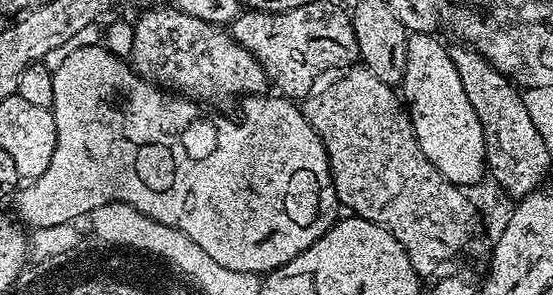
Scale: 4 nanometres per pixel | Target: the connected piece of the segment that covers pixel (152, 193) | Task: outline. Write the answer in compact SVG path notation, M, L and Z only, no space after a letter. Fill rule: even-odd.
M105 44L82 45L79 49L73 49L71 48L65 54L67 57L59 63L58 69L53 70L52 112L56 119L56 151L52 151L52 163L48 163L48 171L44 171L44 175L40 175L35 181L23 184L16 193L16 198L18 197L16 217L23 226L36 230L54 227L57 224L74 223L78 221L77 217L85 218L93 213L96 207L104 207L109 201L122 201L125 205L136 207L136 211L148 214L153 221L159 221L173 229L178 228L181 233L188 235L188 239L192 239L192 243L196 243L196 247L208 251L208 255L212 255L212 259L216 259L216 263L222 264L223 267L229 267L232 271L248 271L265 275L278 269L284 263L296 259L298 253L312 247L312 243L319 241L335 221L339 220L340 206L334 180L330 174L330 160L326 154L326 148L320 135L310 126L301 108L293 100L281 95L273 95L274 97L250 95L243 100L246 102L242 105L242 122L239 125L226 117L218 117L215 121L198 117L195 121L188 122L178 133L177 117L183 102L173 92L163 91L155 82L145 81L134 70L129 60L116 56L106 48Z

